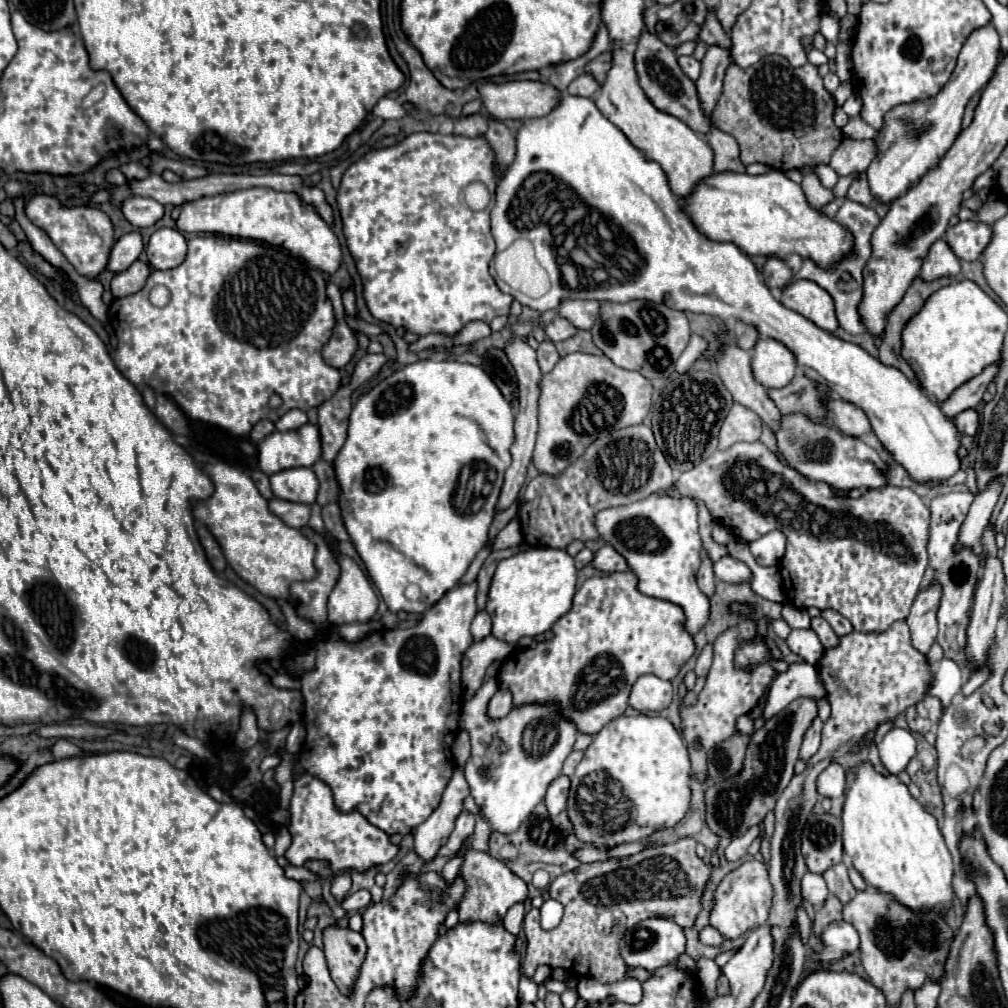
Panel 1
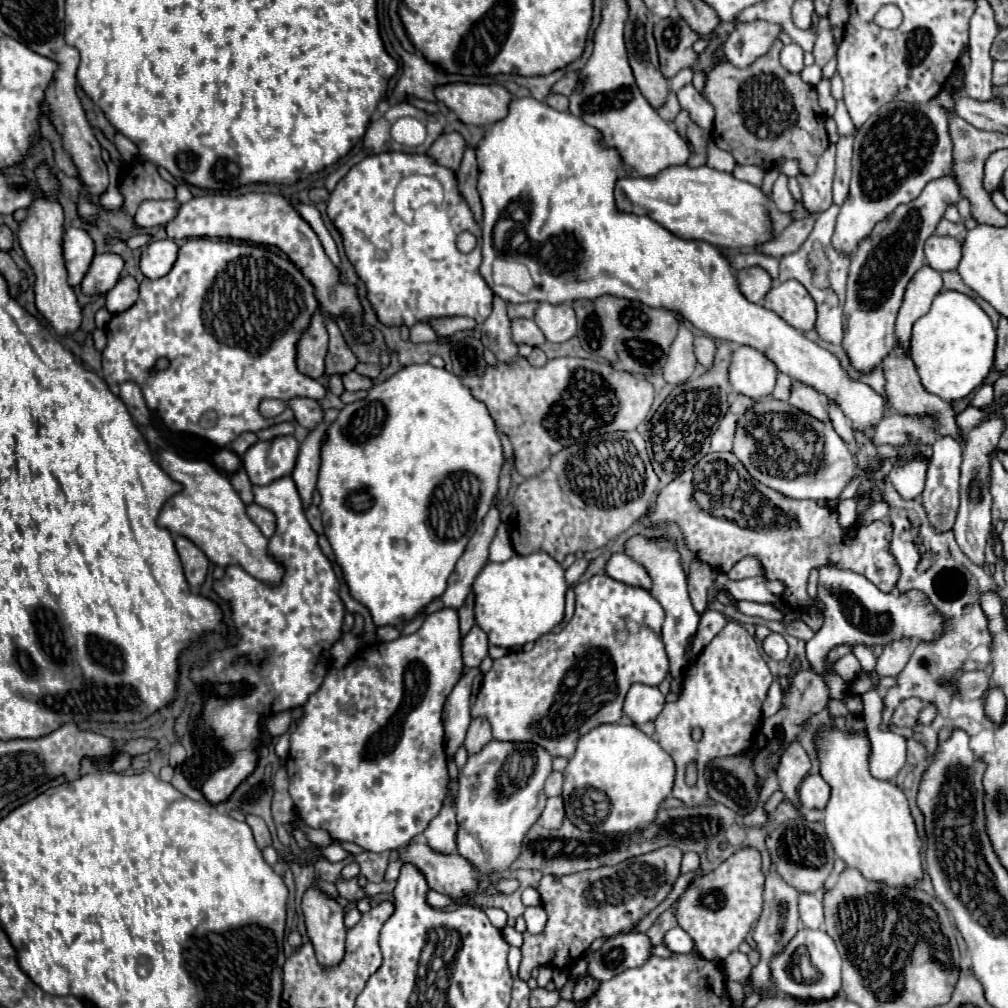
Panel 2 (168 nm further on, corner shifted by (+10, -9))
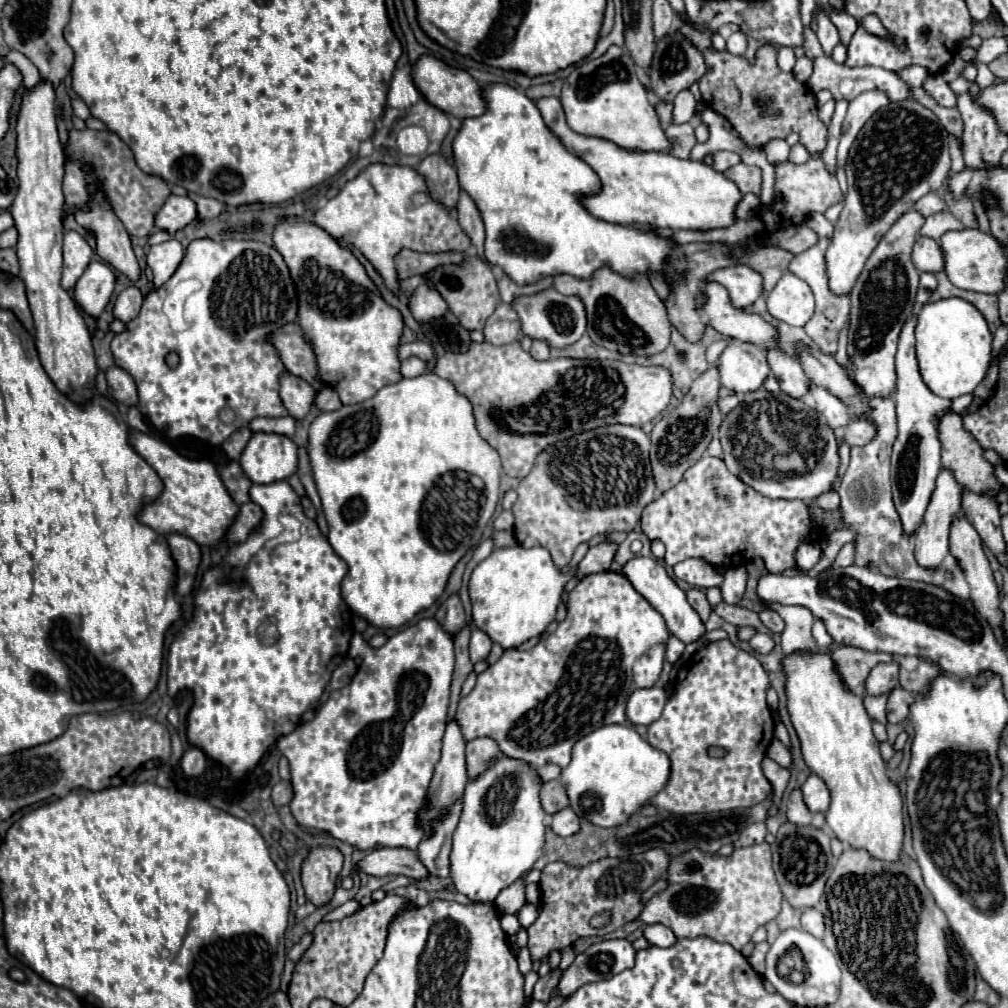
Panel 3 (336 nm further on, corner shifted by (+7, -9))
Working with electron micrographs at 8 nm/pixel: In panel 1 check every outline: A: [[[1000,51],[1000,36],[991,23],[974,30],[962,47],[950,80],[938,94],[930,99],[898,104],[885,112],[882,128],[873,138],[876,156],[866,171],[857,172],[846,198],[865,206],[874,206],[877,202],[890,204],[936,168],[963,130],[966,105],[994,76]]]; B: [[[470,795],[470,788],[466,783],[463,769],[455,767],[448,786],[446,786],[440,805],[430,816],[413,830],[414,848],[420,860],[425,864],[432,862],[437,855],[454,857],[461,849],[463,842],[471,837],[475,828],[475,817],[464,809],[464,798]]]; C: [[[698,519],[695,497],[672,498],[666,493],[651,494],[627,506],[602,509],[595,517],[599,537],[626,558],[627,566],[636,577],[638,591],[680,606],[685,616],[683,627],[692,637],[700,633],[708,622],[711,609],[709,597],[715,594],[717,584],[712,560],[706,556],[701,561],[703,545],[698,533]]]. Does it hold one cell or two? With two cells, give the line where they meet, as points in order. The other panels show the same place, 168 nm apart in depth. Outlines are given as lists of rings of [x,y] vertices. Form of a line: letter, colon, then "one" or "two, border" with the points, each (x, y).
A: two, border (866, 171), (866, 180), (874, 203)
B: two, border (464, 809), (455, 818), (451, 832), (439, 848), (438, 854)
C: two, border (701, 561), (696, 572), (696, 584), (705, 595), (709, 596)

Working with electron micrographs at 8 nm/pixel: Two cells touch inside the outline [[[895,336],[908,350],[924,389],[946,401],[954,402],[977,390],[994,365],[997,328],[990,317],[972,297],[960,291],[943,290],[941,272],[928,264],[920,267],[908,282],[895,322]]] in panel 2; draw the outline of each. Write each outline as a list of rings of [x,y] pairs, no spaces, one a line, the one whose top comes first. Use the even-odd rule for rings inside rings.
[[[928,264],[920,267],[905,289],[905,295],[895,322],[897,342],[909,350],[912,326],[930,310],[932,300],[943,290],[940,271]]]
[[[941,290],[930,310],[912,326],[909,355],[928,393],[954,402],[981,387],[995,361],[997,328],[982,307],[968,295]]]

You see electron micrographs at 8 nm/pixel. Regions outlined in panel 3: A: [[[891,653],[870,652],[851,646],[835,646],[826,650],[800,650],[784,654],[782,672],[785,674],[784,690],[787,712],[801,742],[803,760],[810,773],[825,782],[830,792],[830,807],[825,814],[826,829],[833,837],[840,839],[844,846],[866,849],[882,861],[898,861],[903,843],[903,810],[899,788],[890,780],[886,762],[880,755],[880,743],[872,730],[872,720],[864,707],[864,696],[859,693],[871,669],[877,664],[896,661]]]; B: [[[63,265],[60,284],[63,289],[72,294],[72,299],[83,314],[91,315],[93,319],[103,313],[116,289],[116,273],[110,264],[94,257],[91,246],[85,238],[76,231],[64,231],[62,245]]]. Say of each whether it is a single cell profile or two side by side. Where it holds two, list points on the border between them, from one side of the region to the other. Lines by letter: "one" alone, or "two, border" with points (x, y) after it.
A: two, border (831, 649), (830, 656), (842, 681), (849, 689), (858, 692)
B: two, border (93, 256), (76, 279), (71, 292)

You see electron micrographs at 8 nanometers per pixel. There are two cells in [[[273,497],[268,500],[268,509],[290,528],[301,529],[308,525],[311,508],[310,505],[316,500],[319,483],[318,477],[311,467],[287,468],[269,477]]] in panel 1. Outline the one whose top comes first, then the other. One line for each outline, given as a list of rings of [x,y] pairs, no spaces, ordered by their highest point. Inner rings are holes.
[[[311,467],[287,468],[269,477],[273,497],[289,502],[312,505],[319,483]]]
[[[272,497],[268,500],[268,509],[290,528],[301,529],[308,525],[311,508],[309,504],[289,502]]]

